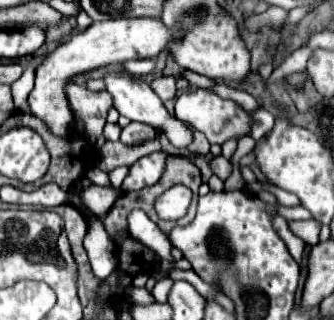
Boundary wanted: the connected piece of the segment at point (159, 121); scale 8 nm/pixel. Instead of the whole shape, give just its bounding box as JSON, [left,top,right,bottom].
[104,73,194,149]

